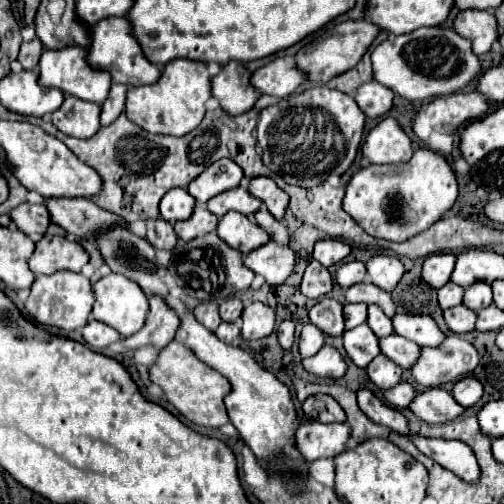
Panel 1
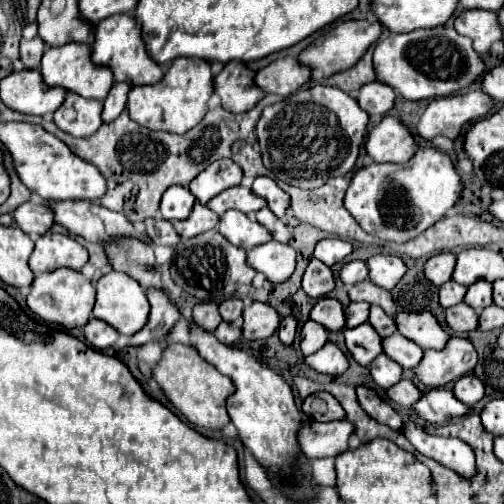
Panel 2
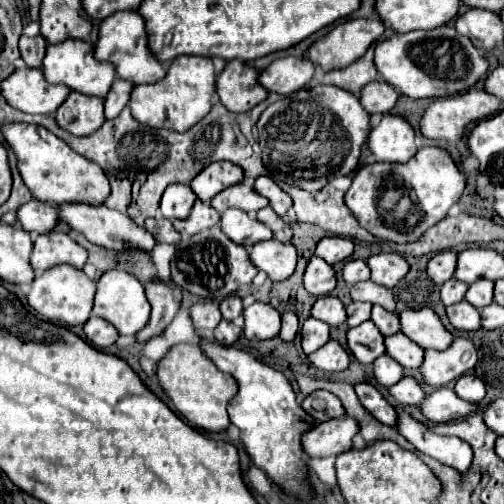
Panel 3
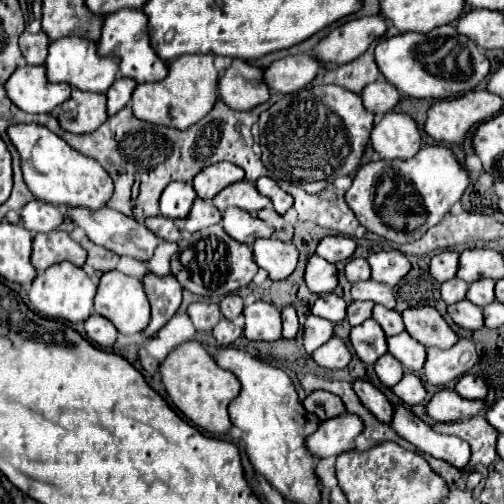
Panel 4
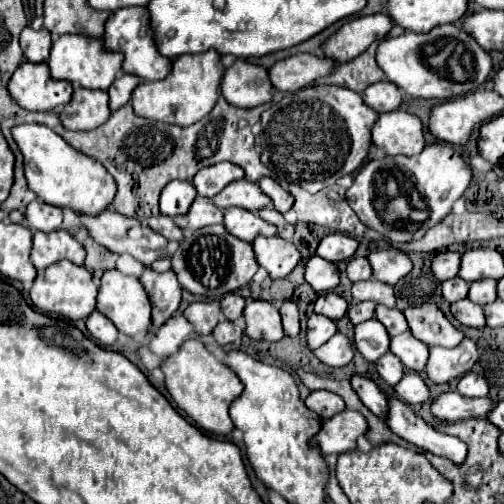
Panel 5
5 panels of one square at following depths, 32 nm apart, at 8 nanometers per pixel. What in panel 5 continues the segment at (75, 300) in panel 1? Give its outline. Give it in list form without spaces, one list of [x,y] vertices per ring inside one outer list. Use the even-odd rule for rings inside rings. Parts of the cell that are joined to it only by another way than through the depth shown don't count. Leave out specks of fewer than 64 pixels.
[[[64,260],[48,266],[44,272],[36,276],[30,290],[30,302],[34,308],[38,308],[48,316],[58,314],[68,320],[80,320],[80,318],[88,318],[94,312],[96,294],[98,294],[98,286],[92,282],[92,274],[84,266],[76,266]]]

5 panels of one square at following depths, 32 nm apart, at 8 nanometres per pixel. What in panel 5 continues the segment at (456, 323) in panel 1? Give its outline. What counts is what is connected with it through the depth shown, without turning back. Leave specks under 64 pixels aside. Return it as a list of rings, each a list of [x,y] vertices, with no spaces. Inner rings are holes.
[[[468,298],[454,302],[454,304],[450,306],[450,312],[452,312],[452,316],[454,316],[462,326],[468,326],[468,328],[482,328],[482,326],[486,324],[482,306],[470,302]]]

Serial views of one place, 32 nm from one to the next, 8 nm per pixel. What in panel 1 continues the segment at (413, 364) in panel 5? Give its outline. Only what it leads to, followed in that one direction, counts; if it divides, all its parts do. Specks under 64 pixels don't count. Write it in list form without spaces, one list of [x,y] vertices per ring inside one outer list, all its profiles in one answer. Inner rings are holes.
[[[394,334],[382,338],[378,344],[380,344],[380,352],[404,370],[410,368],[418,360],[418,354],[420,354],[420,346],[412,344],[410,340],[404,340],[402,336],[394,336]]]

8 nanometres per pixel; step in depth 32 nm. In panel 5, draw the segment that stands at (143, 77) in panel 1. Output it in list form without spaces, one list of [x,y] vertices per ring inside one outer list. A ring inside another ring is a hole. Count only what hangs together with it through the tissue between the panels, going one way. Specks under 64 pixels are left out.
[[[144,6],[120,8],[114,14],[110,14],[106,20],[102,42],[104,42],[106,50],[120,52],[124,56],[124,62],[122,62],[124,74],[138,76],[140,80],[164,80],[164,76],[170,74],[172,62],[168,58],[160,56],[160,52],[156,50],[156,44],[152,38],[152,28],[150,28],[150,16]]]

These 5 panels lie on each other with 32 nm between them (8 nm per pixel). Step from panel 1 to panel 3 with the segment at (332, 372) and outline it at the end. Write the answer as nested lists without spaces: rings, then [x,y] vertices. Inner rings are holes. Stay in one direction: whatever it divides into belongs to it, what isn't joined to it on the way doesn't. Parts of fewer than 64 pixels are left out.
[[[330,340],[320,350],[310,354],[308,362],[324,372],[342,372],[348,368],[350,358],[348,358],[348,352],[336,340]]]

